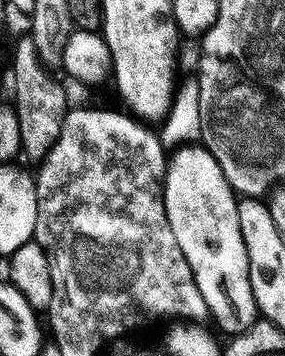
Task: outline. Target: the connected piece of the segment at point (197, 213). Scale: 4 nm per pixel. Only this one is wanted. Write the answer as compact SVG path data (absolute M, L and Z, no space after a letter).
M184 144L171 151L164 172L166 220L170 220L174 240L178 240L178 248L182 248L186 264L190 264L190 272L194 272L198 292L202 292L202 300L206 300L211 321L216 321L228 336L241 334L258 321L254 292L250 288L246 244L242 240L242 228L238 228L237 201L237 195L226 180L222 168L218 168L218 160L214 160L212 153L202 144Z

